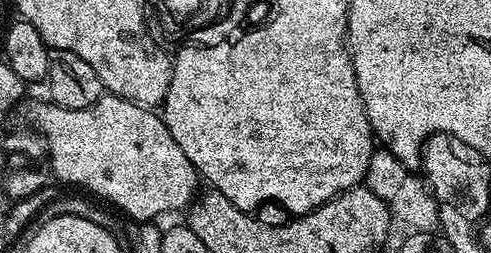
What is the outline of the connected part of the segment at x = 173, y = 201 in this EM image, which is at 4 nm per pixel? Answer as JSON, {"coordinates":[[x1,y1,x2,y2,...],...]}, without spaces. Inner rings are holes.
{"coordinates":[[103,94,100,98,96,100,91,106,87,106,86,108,80,108,79,110,67,110,66,108,60,108,57,104,52,102,44,102,45,104,33,104,29,108,29,120,34,129,40,132,42,136,45,138,45,146,47,149,47,160,51,165,51,172,54,177,57,176,62,180,65,184,74,184,77,188,86,188,85,192,92,194,94,197,100,198,102,201,108,202,110,205,116,206,118,204,119,207,122,208,123,211,126,212,127,215,130,216,130,221,133,222,153,222,158,218,156,216,165,216,168,212,177,212,180,210,188,209,189,205,193,203,195,197,198,195,199,187,197,188,197,184,199,185,199,177,197,175,197,167,192,164,192,162,187,158,187,154,183,154,183,150,179,150,179,142,175,142,175,138,171,138,171,130,167,130,167,126,165,125,164,119,154,109,144,108,143,106,139,106,135,102,131,102,130,100,124,100,123,98,119,98,118,96,114,96,112,94]]}

